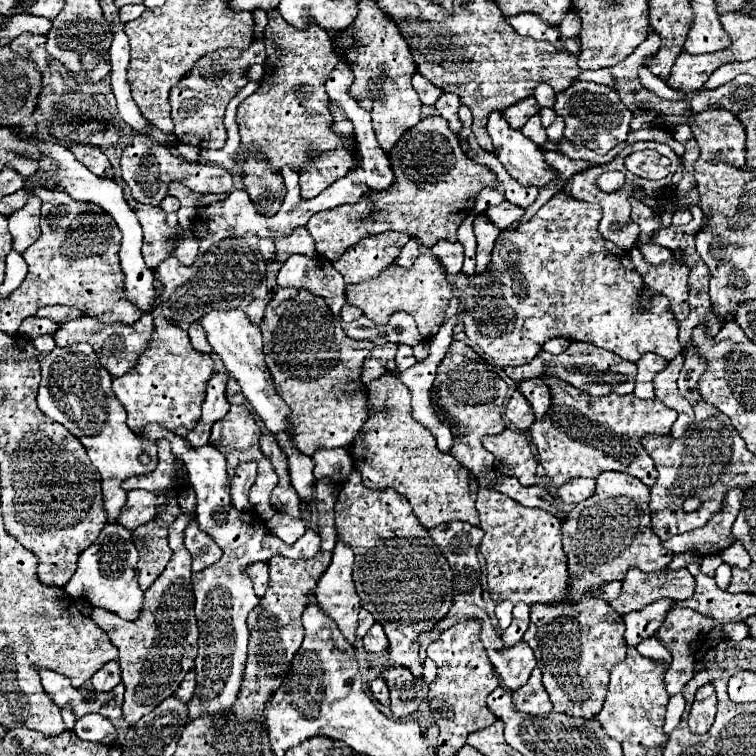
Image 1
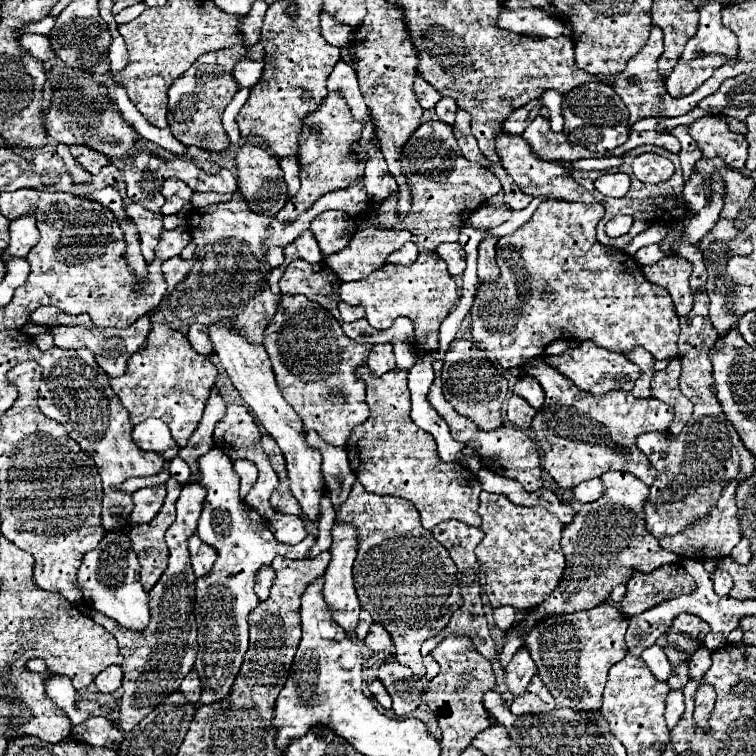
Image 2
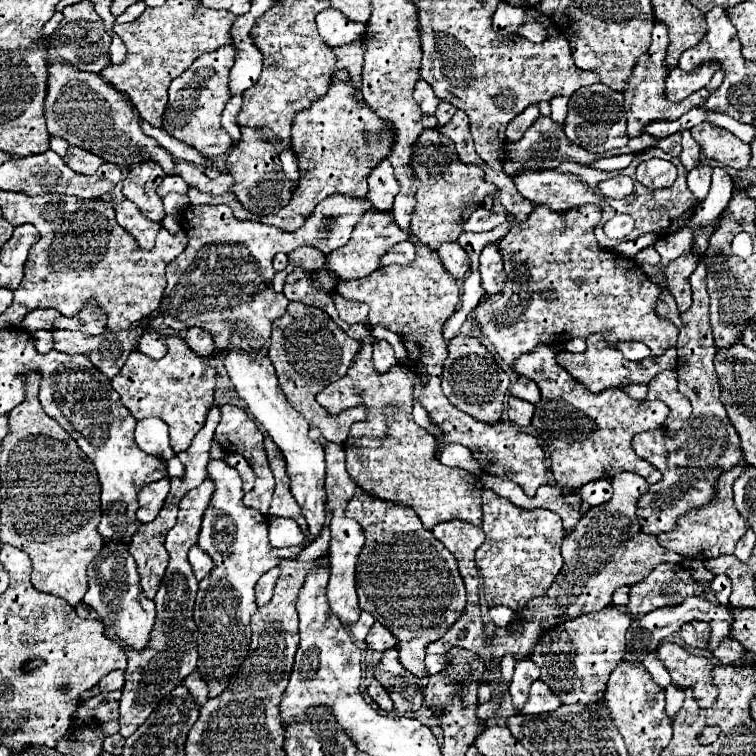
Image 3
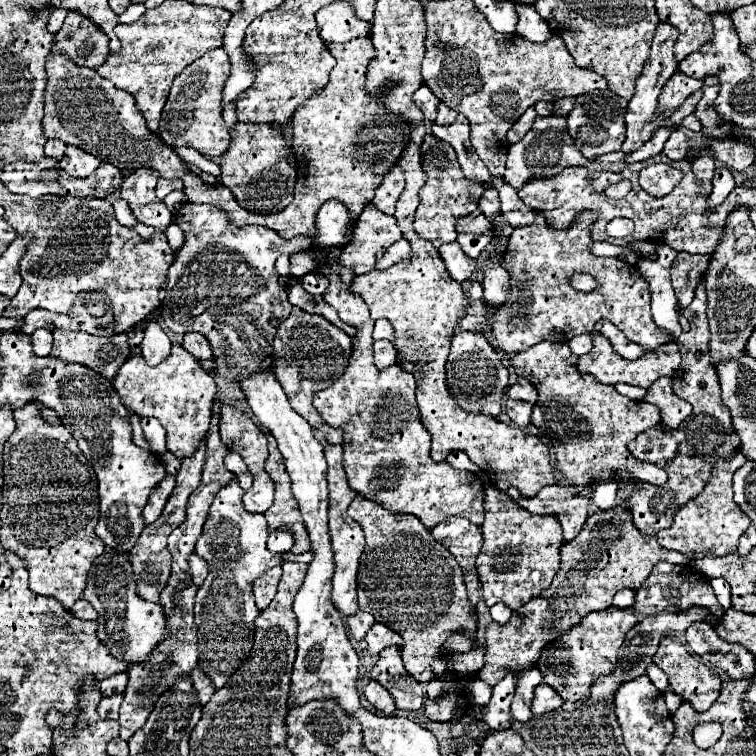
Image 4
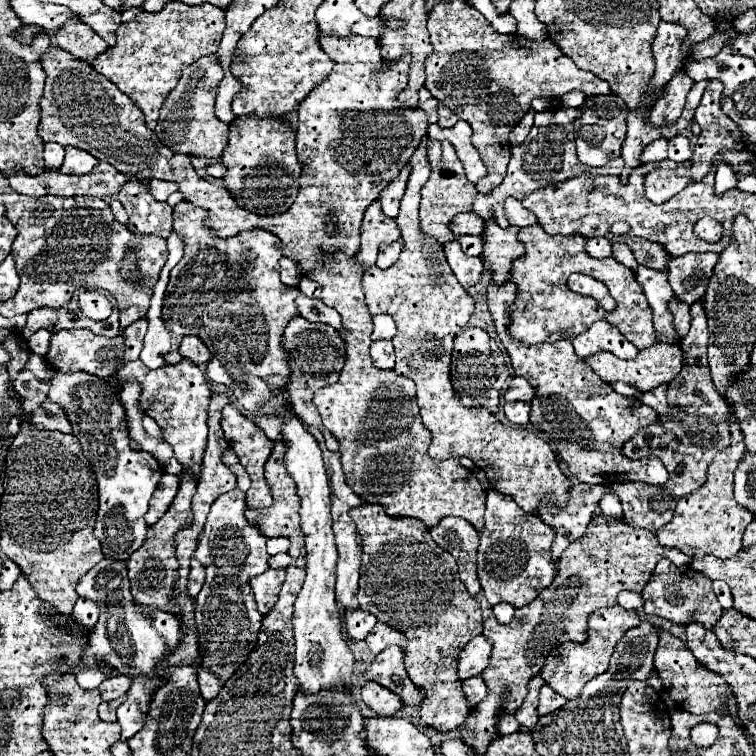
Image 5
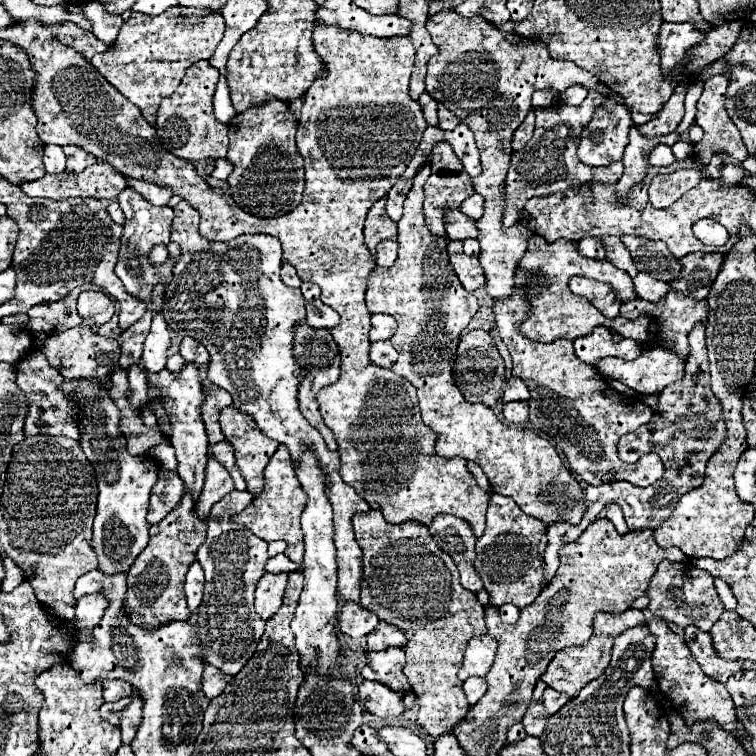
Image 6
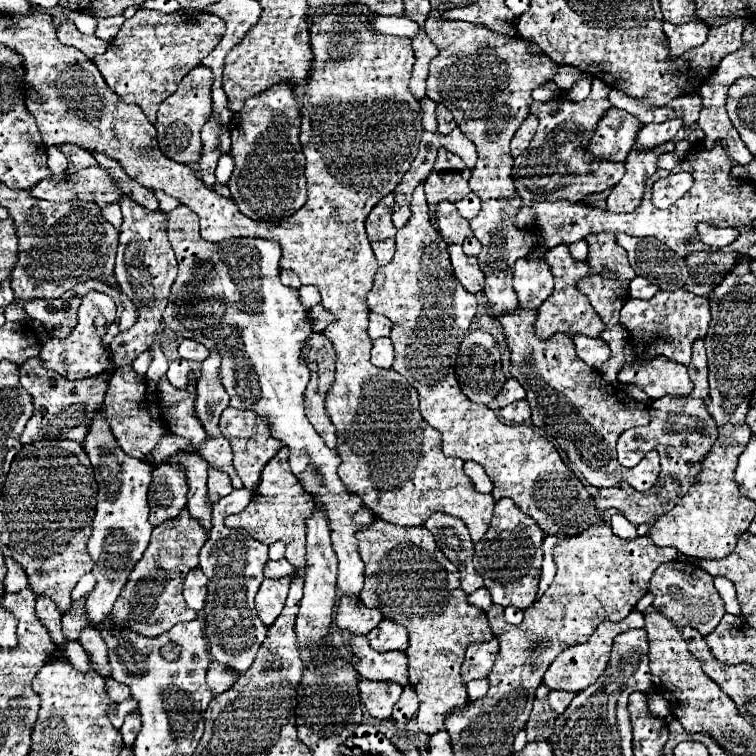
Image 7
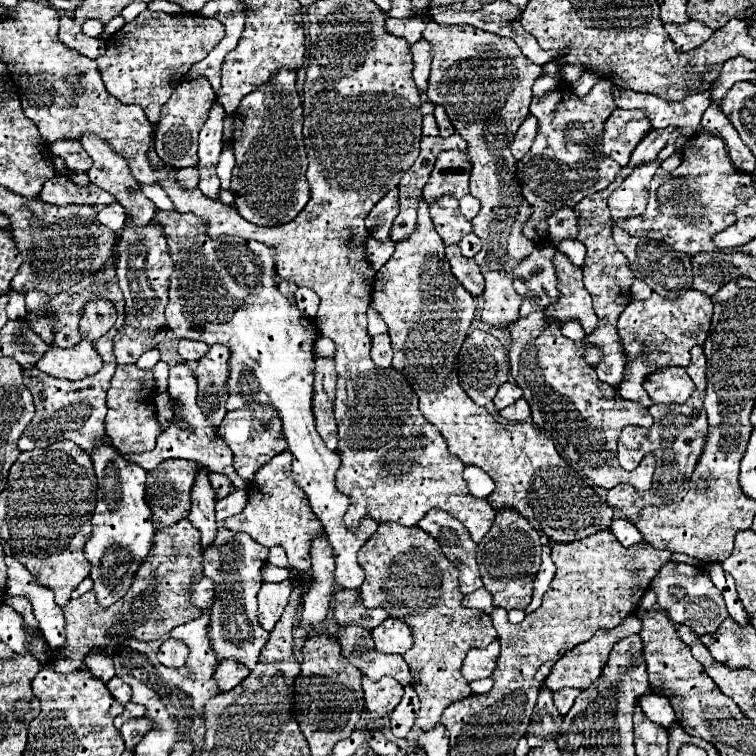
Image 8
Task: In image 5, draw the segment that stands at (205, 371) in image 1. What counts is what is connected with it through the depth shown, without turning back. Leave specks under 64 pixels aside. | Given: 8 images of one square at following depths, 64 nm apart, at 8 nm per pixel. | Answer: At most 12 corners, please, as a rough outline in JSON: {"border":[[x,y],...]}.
{"border":[[190,360],[118,370],[182,470],[200,480],[210,384]]}

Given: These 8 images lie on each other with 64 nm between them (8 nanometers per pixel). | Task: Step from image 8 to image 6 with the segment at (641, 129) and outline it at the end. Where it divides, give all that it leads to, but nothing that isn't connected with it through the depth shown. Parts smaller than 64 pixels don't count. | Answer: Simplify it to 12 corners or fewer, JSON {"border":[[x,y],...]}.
{"border":[[608,98],[584,128],[578,156],[590,166],[622,160],[632,116]]}

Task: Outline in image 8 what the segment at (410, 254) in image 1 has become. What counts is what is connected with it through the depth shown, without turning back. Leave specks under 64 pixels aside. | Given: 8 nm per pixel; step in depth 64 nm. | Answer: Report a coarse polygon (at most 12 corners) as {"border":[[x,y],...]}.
{"border":[[364,240],[368,264],[378,272],[392,256],[392,240]]}

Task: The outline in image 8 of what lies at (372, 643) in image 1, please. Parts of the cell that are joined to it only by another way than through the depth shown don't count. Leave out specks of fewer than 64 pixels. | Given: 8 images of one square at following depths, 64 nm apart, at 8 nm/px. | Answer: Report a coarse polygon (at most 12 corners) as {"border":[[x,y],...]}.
{"border":[[400,618],[372,630],[376,650],[404,654],[414,644]]}

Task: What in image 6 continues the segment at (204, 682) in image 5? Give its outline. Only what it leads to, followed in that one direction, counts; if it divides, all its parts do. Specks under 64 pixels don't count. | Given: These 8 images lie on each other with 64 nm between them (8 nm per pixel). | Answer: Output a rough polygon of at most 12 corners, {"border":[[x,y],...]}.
{"border":[[206,664],[202,676],[204,694],[220,696],[232,676]]}

